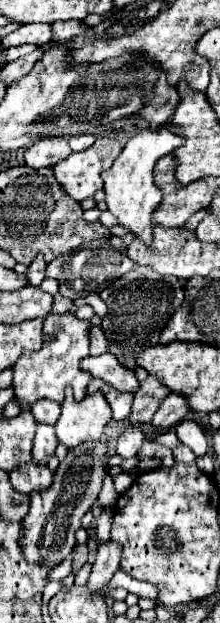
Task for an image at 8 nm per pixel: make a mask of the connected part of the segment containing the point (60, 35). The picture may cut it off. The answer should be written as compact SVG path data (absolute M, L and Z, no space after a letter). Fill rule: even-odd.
M70 19L70 21L56 21L56 23L52 23L52 33L54 33L54 39L70 39L72 35L78 35L78 33L82 33L82 31L86 31L88 29L88 25L84 25L82 21L74 21L74 19Z

